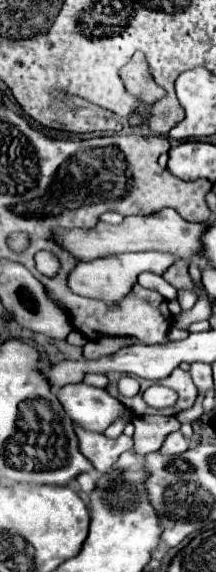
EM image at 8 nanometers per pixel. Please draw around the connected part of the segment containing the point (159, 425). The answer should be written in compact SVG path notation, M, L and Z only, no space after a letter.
M143 415L135 417L133 451L139 455L147 455L159 451L165 437L173 431L179 431L181 423L175 415Z

